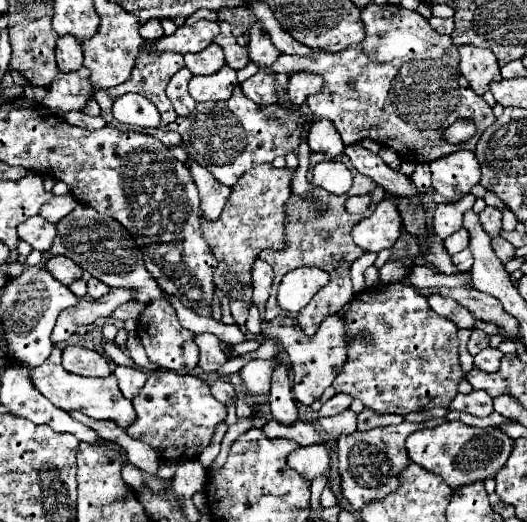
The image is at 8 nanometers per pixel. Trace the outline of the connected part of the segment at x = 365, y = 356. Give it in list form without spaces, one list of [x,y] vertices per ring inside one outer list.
[[[391,283],[391,285],[377,285],[377,287],[369,287],[361,293],[355,295],[355,299],[351,301],[349,309],[343,313],[343,319],[345,319],[345,339],[347,339],[347,361],[341,369],[341,373],[335,377],[333,381],[333,387],[341,393],[347,393],[351,395],[353,399],[359,399],[365,407],[373,409],[375,413],[383,415],[383,413],[395,413],[395,415],[407,415],[407,413],[413,413],[413,411],[419,411],[419,409],[431,409],[431,407],[443,407],[443,405],[449,405],[455,395],[457,395],[457,383],[463,379],[463,371],[461,371],[461,365],[459,365],[459,351],[457,351],[457,327],[453,321],[437,315],[429,303],[427,303],[427,297],[421,295],[415,287],[407,285],[407,283]]]

